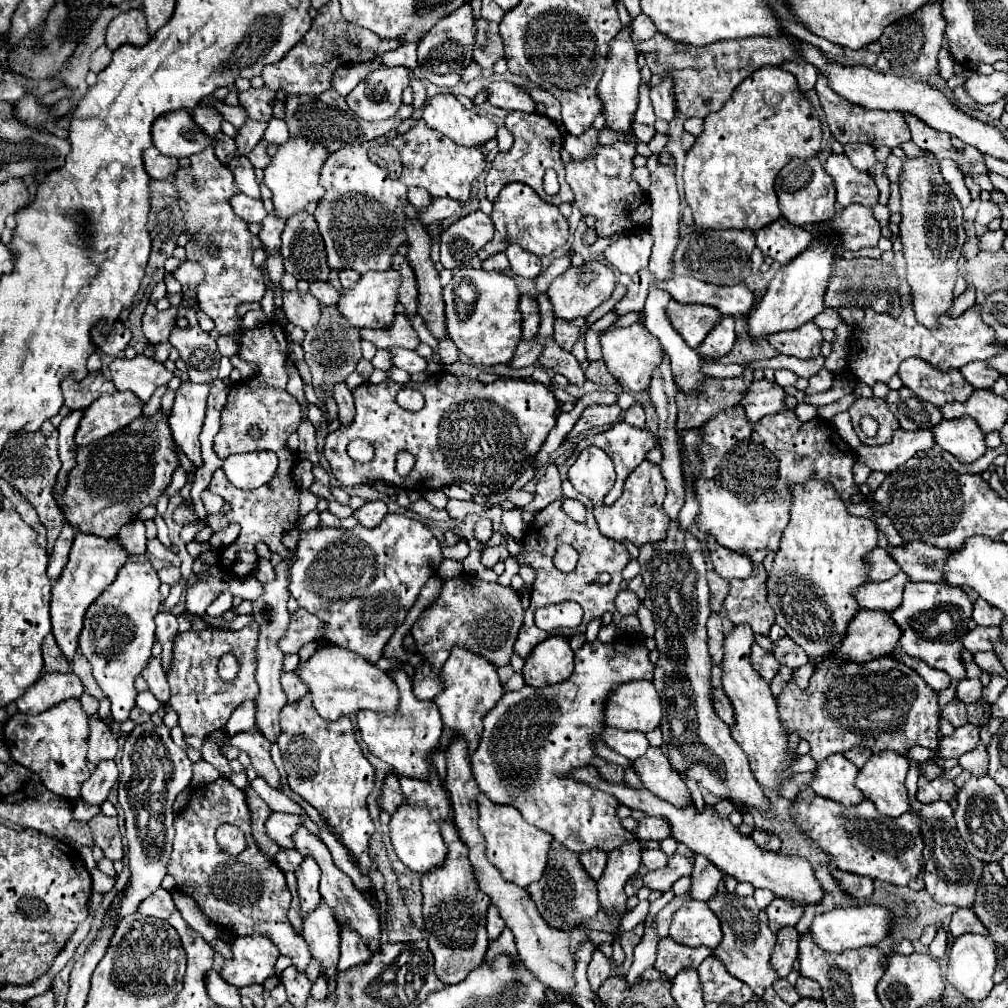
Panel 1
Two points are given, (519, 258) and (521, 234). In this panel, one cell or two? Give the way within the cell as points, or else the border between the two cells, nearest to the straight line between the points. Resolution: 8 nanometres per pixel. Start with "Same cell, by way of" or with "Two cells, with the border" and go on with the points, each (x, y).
Two cells, with the border (504, 252), (509, 245), (517, 244), (525, 249), (525, 251), (541, 257)

